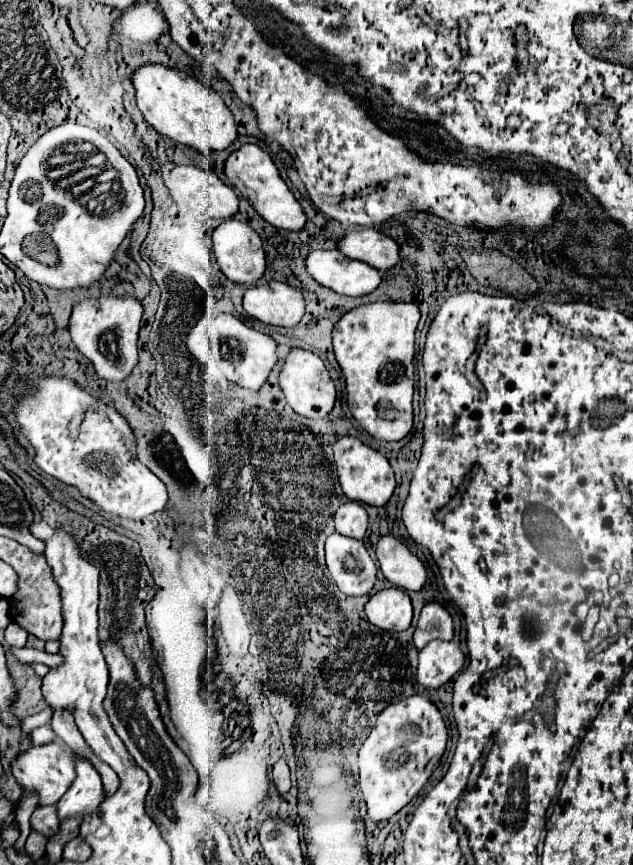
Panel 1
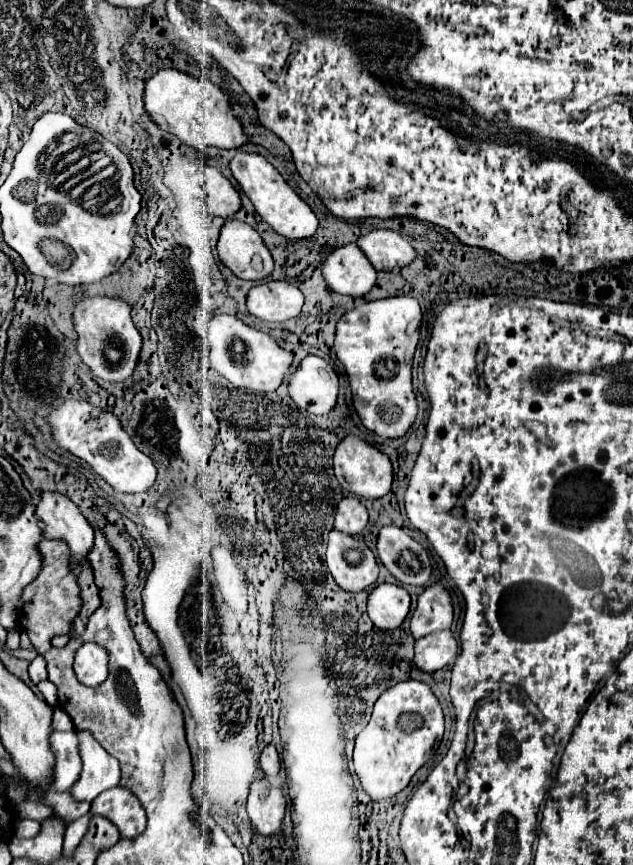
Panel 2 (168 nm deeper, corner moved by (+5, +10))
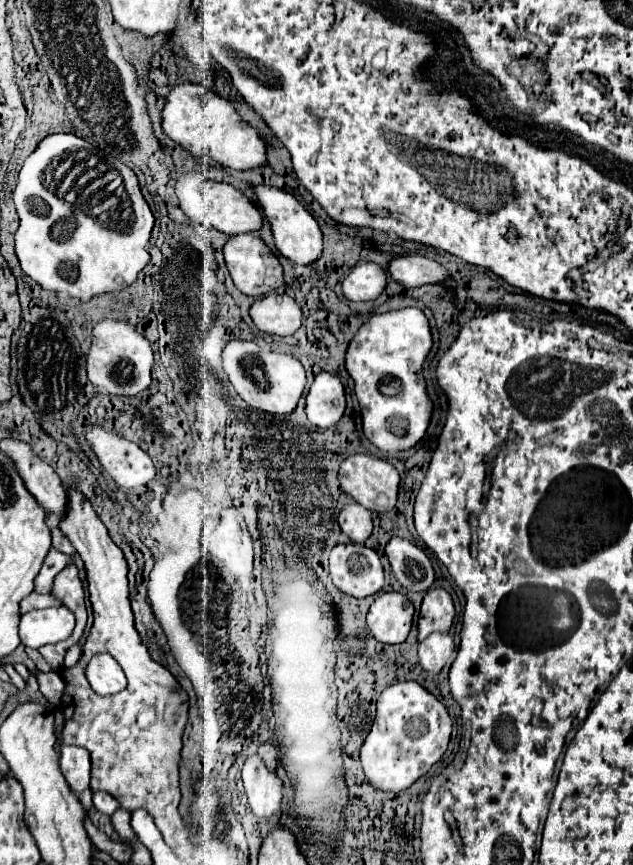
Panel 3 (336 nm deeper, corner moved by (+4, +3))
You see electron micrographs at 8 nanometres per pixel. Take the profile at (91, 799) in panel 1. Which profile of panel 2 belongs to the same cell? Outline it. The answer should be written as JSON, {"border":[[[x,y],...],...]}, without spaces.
{"border":[[[80,730],[76,735],[82,760],[82,772],[69,792],[77,800],[91,802],[101,792],[119,784],[121,766],[109,752],[101,748],[101,744],[92,737],[90,732]]]}

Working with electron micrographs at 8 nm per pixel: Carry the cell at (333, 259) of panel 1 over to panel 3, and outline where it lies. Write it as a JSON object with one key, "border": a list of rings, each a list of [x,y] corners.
{"border":[[[358,263],[342,281],[348,301],[376,301],[386,289],[386,271],[376,263]]]}

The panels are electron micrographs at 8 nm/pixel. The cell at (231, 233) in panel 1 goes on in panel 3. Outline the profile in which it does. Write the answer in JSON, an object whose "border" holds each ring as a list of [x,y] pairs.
{"border":[[[240,233],[228,239],[228,243],[224,245],[224,259],[226,259],[226,267],[230,271],[230,277],[234,281],[234,285],[238,287],[240,293],[250,295],[250,297],[264,297],[270,291],[276,291],[282,283],[284,283],[284,275],[282,275],[282,265],[278,261],[278,257],[266,247],[266,243],[254,235],[254,233]]]}

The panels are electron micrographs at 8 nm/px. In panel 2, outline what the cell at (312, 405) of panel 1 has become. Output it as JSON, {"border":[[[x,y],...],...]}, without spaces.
{"border":[[[307,354],[289,374],[289,396],[311,414],[327,414],[337,402],[339,380],[329,362],[315,354]]]}

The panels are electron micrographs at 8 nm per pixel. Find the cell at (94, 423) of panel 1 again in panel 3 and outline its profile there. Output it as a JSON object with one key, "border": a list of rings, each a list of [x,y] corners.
{"border":[[[100,425],[86,427],[86,437],[116,485],[130,489],[154,479],[154,463],[136,443],[108,433]]]}

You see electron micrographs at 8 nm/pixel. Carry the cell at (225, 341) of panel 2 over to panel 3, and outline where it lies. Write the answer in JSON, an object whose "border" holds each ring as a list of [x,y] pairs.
{"border":[[[230,341],[222,351],[222,359],[230,383],[250,407],[272,415],[290,415],[296,409],[306,387],[306,371],[298,359],[286,353],[262,351],[252,341]]]}

